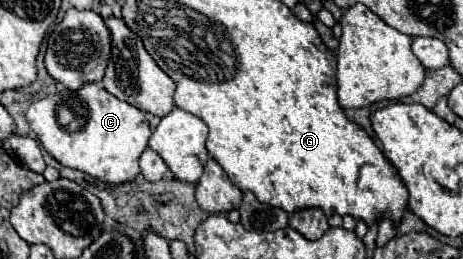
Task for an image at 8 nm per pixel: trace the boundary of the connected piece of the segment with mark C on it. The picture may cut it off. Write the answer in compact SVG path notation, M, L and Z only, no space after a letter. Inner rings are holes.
M97 83L84 84L76 96L86 106L86 114L74 112L70 92L46 96L30 104L26 120L36 132L44 150L62 166L86 172L88 176L108 184L124 184L134 180L140 174L138 158L148 146L148 138L152 134L146 112L118 100ZM78 118L82 122L78 122Z

